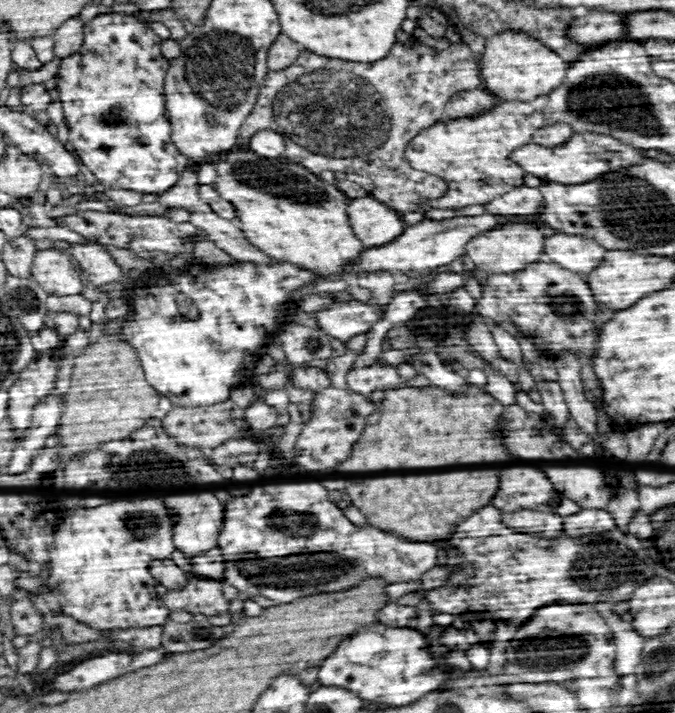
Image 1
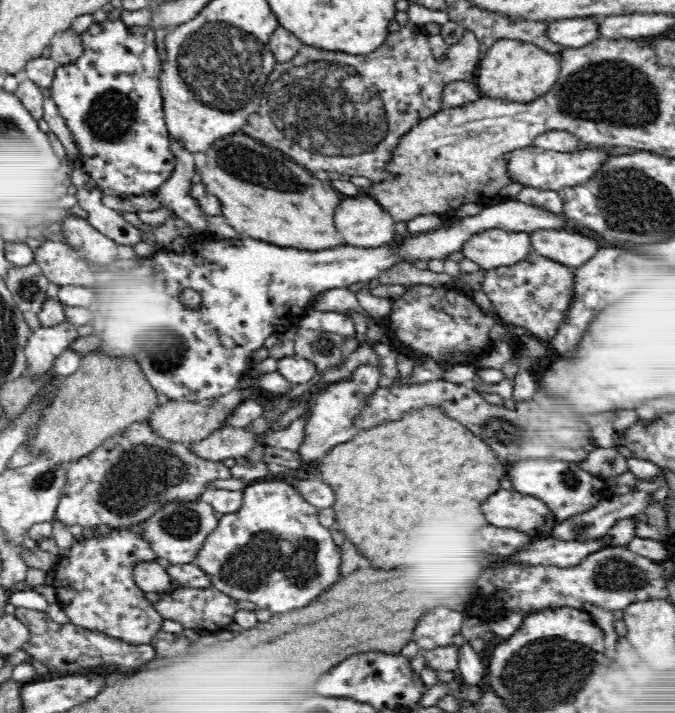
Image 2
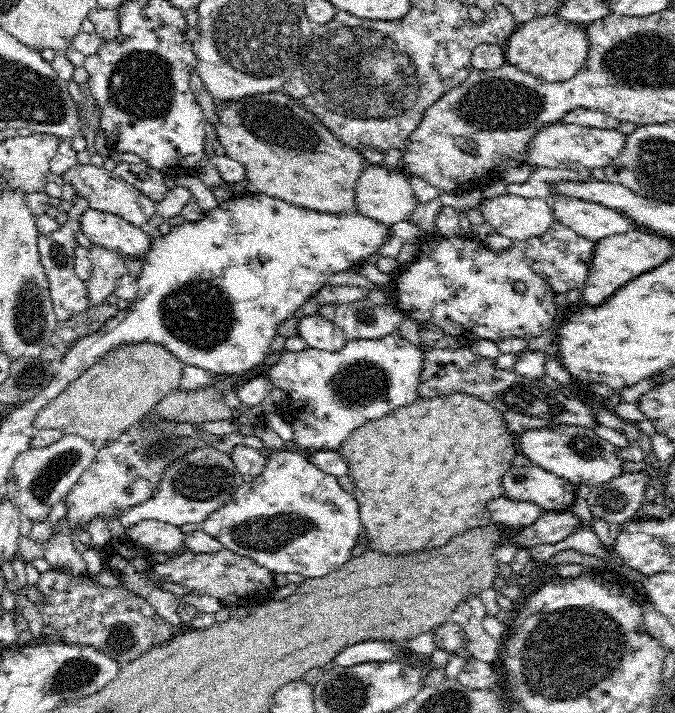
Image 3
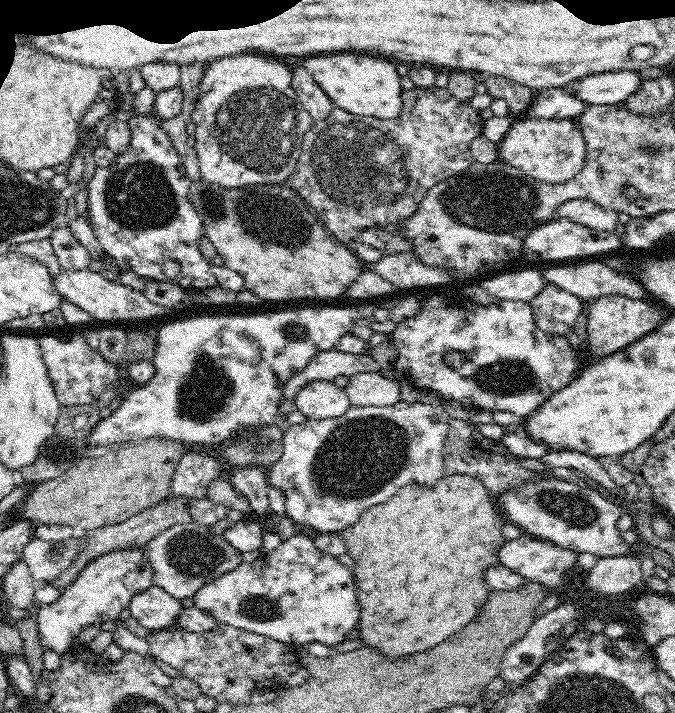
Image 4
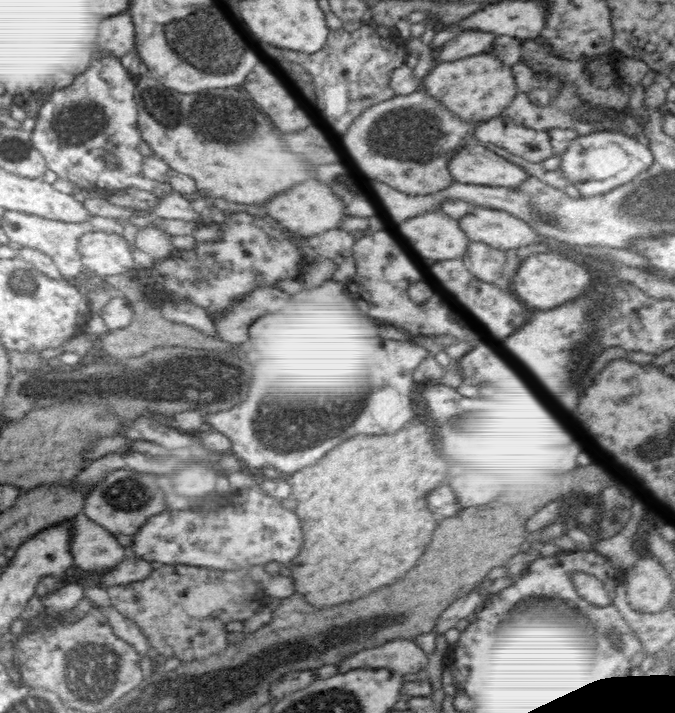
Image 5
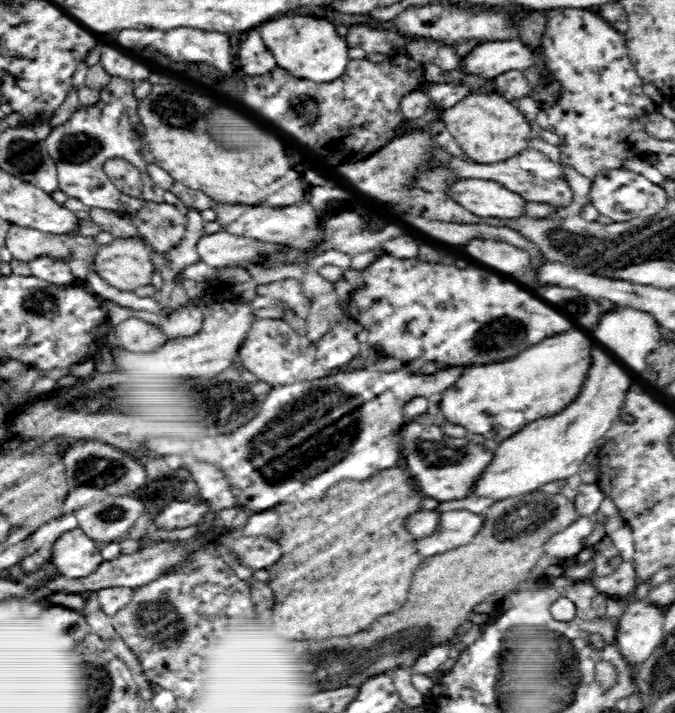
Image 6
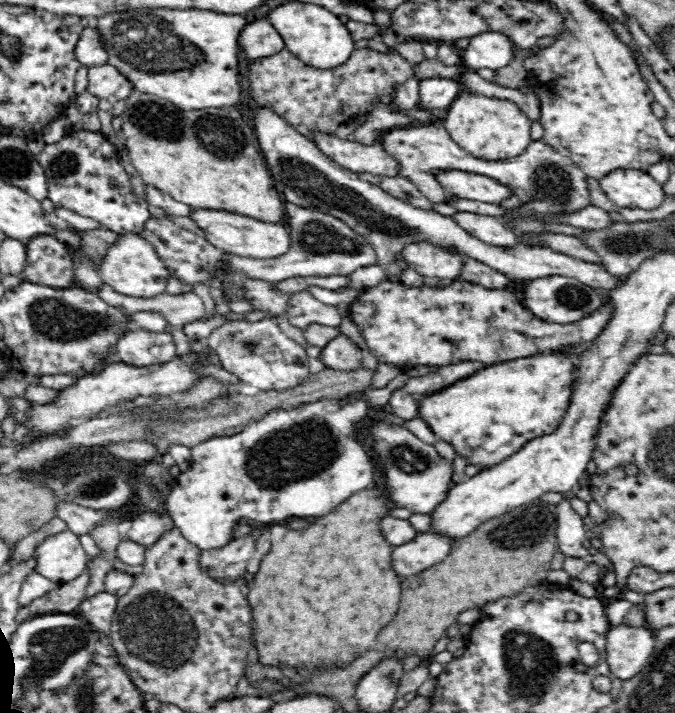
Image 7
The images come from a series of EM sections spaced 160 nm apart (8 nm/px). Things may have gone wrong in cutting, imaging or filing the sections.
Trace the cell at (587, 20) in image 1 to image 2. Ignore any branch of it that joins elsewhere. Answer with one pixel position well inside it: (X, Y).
(577, 32)

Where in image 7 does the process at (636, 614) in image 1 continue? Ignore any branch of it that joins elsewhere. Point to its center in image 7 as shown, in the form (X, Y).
(629, 648)

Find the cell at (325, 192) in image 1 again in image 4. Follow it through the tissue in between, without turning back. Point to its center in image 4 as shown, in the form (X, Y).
(274, 237)

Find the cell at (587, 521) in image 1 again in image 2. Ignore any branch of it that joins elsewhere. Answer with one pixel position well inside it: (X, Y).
(548, 551)

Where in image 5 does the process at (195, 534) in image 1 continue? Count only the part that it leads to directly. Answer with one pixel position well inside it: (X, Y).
(125, 500)

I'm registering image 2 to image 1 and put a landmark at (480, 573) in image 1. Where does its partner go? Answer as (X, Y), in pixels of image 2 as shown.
(480, 586)

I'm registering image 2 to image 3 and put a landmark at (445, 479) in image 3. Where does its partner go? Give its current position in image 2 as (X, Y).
(413, 513)

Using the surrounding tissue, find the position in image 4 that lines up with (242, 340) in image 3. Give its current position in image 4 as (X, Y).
(249, 413)

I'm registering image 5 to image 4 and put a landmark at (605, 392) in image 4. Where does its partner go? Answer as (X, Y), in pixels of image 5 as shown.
(537, 348)

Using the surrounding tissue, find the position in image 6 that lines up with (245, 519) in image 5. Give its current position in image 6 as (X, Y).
(245, 541)

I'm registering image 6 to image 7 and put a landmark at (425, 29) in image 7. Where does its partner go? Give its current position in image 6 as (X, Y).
(417, 41)

